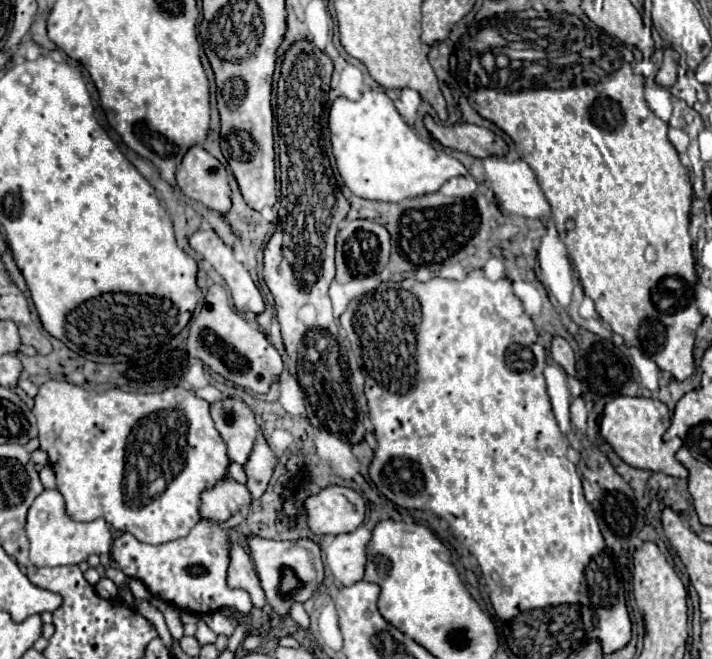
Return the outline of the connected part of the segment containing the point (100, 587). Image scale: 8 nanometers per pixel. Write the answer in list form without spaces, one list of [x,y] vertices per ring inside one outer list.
[[[102,577],[96,585],[96,593],[100,595],[100,597],[106,597],[106,599],[112,599],[112,597],[116,597],[118,595],[118,589],[116,589],[116,585],[108,579],[108,577]]]

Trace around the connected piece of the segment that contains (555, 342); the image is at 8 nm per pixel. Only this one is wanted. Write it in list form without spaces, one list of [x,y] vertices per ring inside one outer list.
[[[554,337],[552,339],[552,349],[550,349],[550,353],[552,353],[552,359],[570,375],[570,377],[574,377],[576,375],[576,361],[574,361],[574,351],[572,351],[572,347],[568,345],[568,341],[566,339],[562,339],[562,337]]]

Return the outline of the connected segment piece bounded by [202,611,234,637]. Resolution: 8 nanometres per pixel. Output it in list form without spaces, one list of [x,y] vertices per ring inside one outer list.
[[[214,611],[214,613],[208,613],[208,615],[202,615],[202,621],[214,631],[214,633],[224,633],[226,637],[230,637],[232,635],[232,631],[234,631],[234,627],[230,625],[230,621],[220,613],[220,611]]]

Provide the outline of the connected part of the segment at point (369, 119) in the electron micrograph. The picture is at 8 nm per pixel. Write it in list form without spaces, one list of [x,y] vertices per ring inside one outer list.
[[[364,91],[358,101],[346,97],[334,99],[328,127],[338,173],[346,187],[358,197],[372,201],[402,201],[406,197],[434,193],[448,179],[466,175],[458,159],[424,143],[404,123],[386,91]]]

